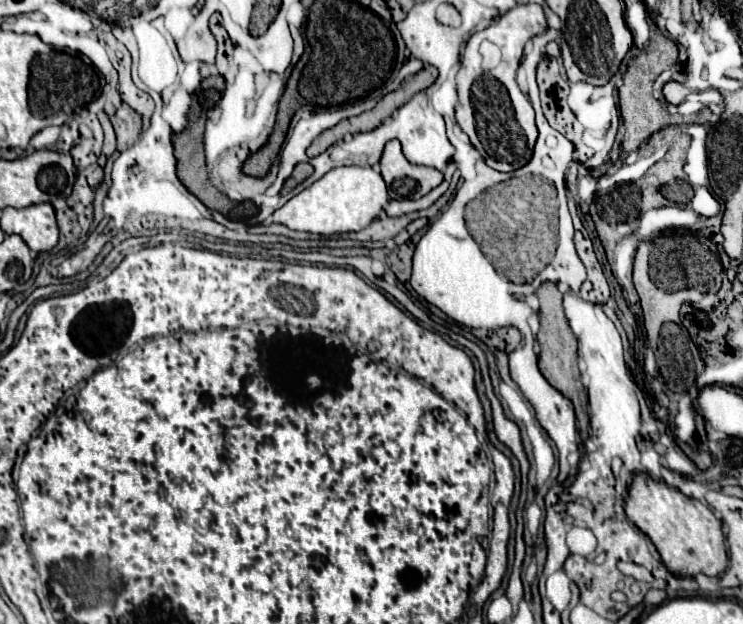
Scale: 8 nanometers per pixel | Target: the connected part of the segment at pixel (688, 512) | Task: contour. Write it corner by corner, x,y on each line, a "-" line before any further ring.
635,473
625,499
625,513
629,521
635,523
655,543
663,563
673,575
695,577
697,573
705,573
709,577
717,577
725,571
727,551
721,521
699,499
683,495
665,481
651,479
647,473

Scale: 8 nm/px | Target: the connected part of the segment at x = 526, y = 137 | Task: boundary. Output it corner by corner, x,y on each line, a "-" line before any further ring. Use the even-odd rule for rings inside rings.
517,5
493,21
487,29
473,33
463,51
463,63
457,75
457,117
461,127
467,129
465,133
469,135
473,147
483,155
485,163
497,171
517,171
533,157
537,141
535,111
527,101
529,97
519,89
515,73
527,37
539,35
545,29
547,19
541,5

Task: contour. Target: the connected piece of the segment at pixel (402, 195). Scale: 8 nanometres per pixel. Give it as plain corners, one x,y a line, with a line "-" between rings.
397,139
387,143
379,167
391,199
421,199
443,181
441,171
409,163
401,153
401,143

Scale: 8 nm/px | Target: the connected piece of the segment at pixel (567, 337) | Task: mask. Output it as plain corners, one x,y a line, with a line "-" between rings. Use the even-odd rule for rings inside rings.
547,281
537,289
537,297
541,301
541,309
539,309
541,329
537,335
537,341
541,345
539,369
541,369
543,377
547,377
547,381
551,381
551,385
555,385
555,389
559,389
565,397
571,397
571,401
575,405
575,415
579,421
579,431
585,437
587,429
589,429
589,415
587,415
587,407
585,407
585,389
579,381
579,369
577,369
577,339
571,333
571,327
567,323
567,317
563,313
563,305
561,305
563,293
557,289
557,283

